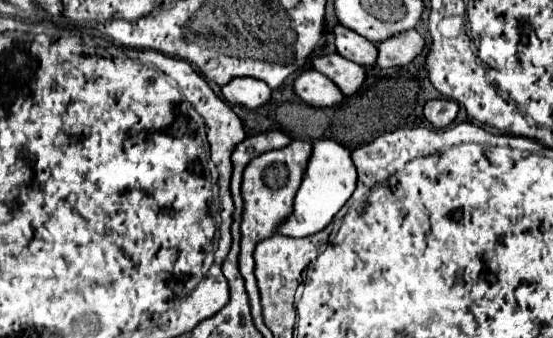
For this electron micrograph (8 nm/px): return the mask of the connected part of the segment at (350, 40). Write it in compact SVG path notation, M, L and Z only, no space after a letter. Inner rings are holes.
M335 25L333 35L335 35L337 53L341 57L345 57L353 63L359 63L359 65L367 65L367 67L375 65L375 59L377 59L375 43L367 41L361 35L355 35L355 31L351 31L343 25Z

